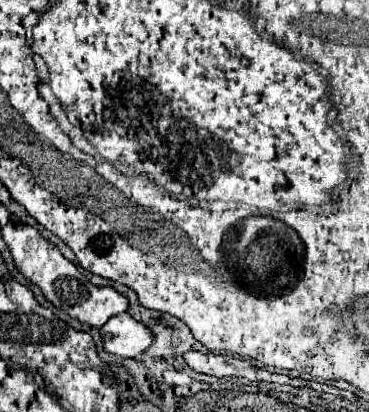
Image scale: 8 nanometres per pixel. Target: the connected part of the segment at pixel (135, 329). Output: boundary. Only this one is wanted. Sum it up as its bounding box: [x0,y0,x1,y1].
[100,312,152,358]

